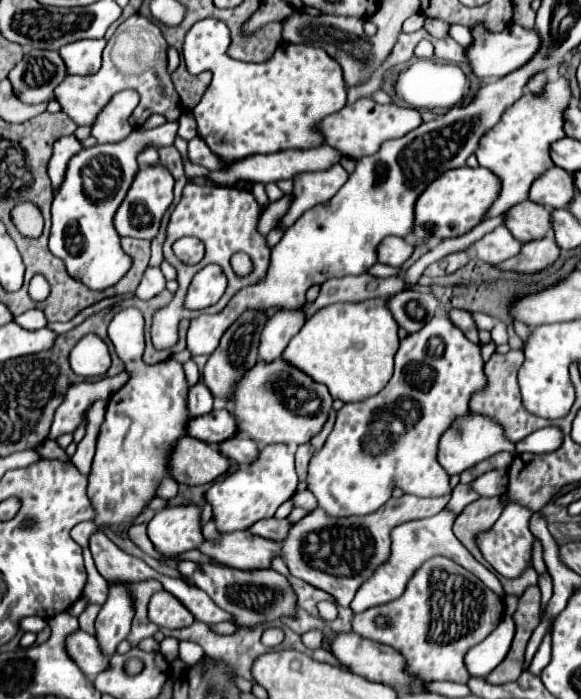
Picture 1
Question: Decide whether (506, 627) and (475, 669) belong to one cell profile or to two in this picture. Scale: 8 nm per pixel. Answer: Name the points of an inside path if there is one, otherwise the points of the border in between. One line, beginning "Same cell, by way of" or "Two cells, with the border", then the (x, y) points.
Same cell, by way of (499, 651)

